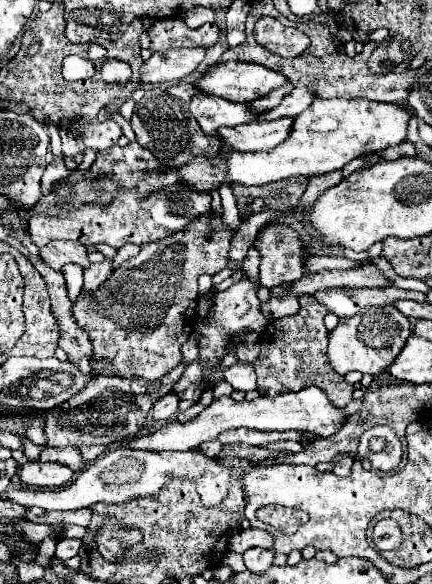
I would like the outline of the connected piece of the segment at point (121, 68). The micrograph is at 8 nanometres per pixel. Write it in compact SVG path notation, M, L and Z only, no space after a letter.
M112 59L112 61L106 61L106 63L102 65L100 73L102 73L102 79L104 79L104 81L124 85L124 83L128 83L128 79L130 79L130 75L132 75L132 69L130 69L128 63L122 63L120 60L114 61L114 59Z

